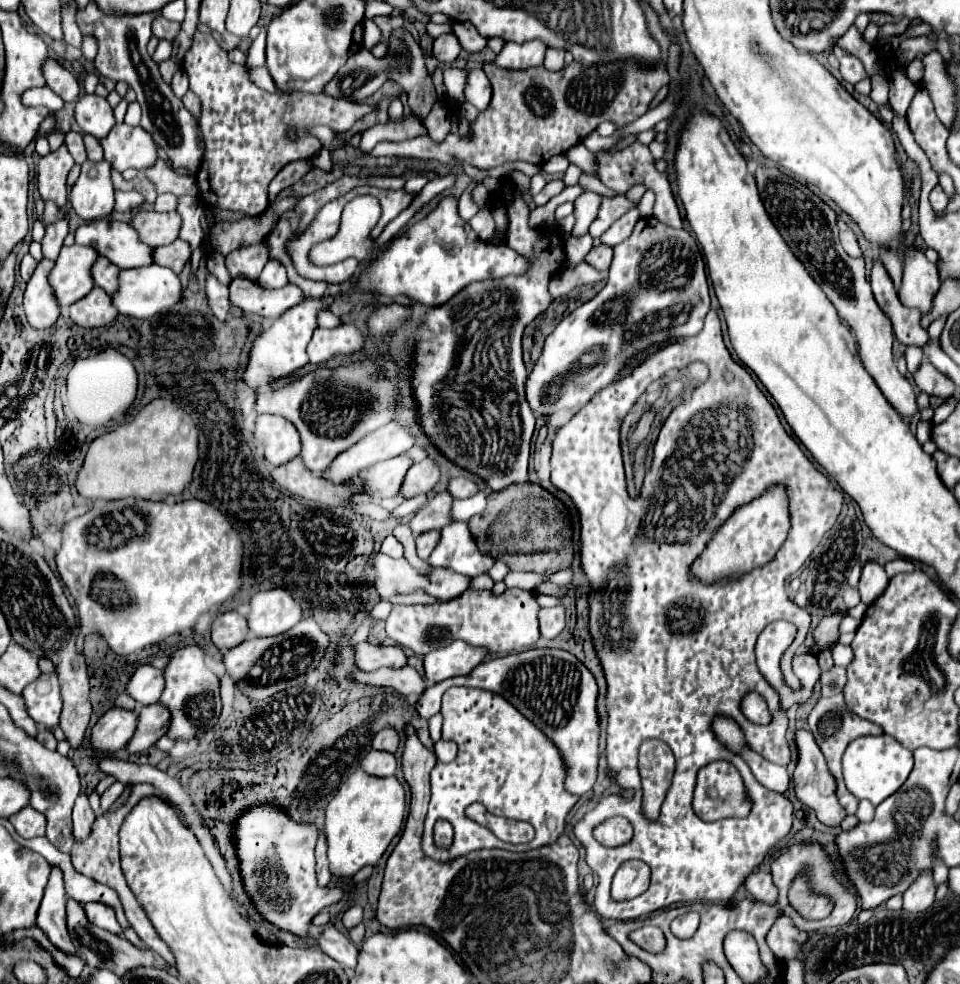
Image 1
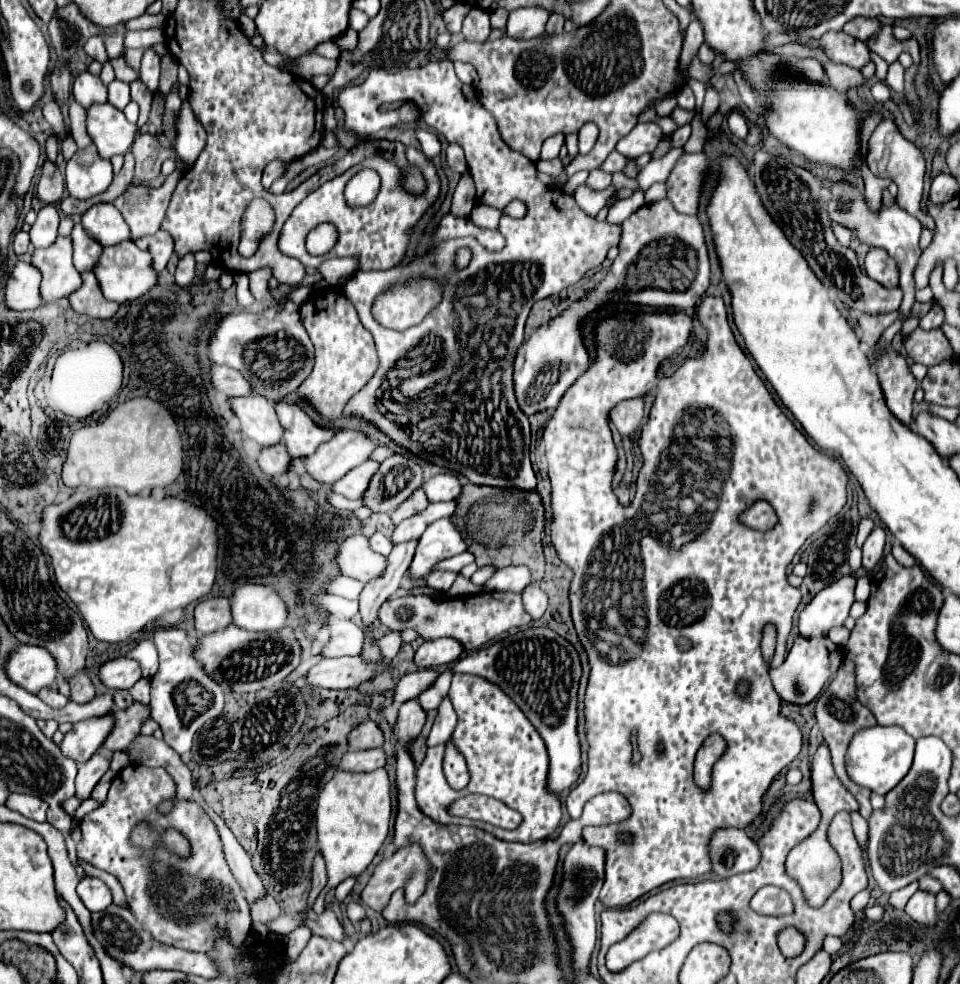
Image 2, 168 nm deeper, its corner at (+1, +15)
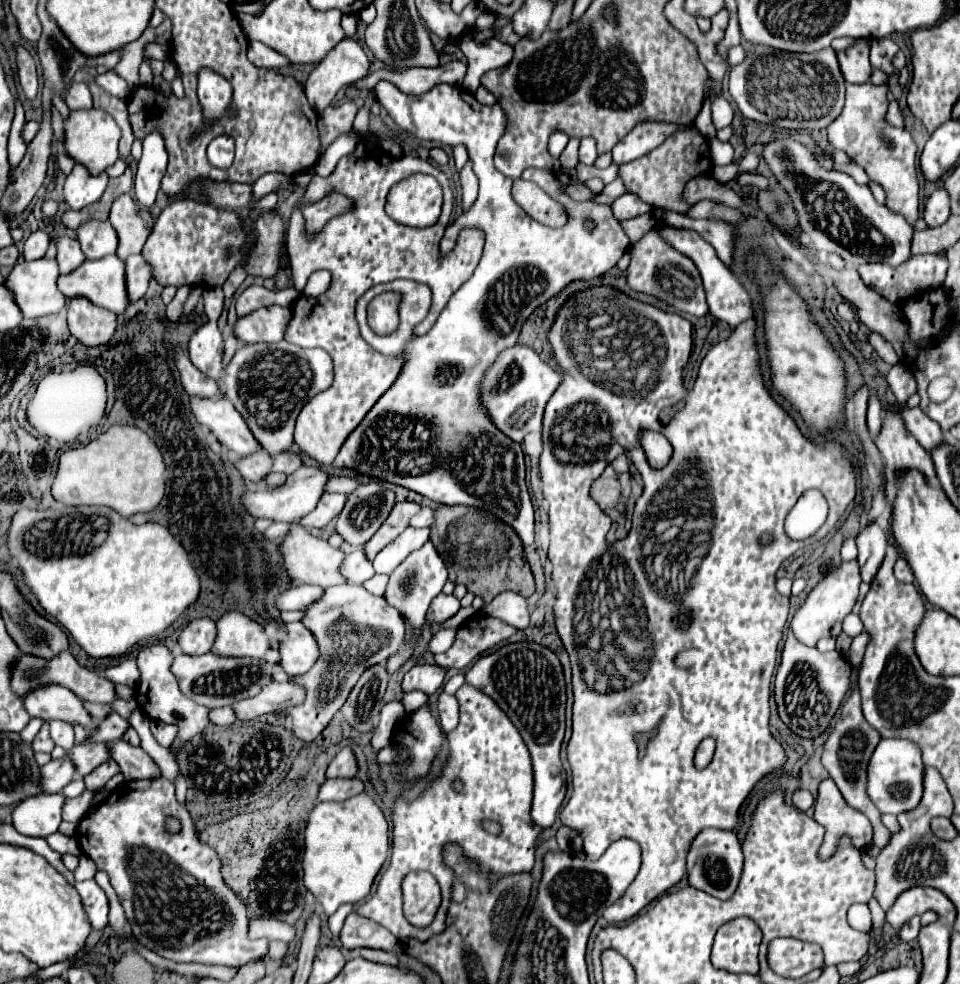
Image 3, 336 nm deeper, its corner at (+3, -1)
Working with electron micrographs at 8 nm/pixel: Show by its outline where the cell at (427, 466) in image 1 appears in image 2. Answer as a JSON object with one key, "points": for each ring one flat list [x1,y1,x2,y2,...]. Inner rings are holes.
{"points":[[392,454,372,474,362,502,374,514,392,512,420,486,422,468,418,462,408,454]]}

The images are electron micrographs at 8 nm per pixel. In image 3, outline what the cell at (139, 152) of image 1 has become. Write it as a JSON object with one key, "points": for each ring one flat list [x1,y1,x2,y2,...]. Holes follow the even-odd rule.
{"points":[[74,110,70,118,66,120,66,140,64,150,80,164,84,164,92,176,98,176,98,172,104,172,108,166,112,166,118,160,118,140,120,140,120,128,114,122,112,116,108,116,104,110]]}

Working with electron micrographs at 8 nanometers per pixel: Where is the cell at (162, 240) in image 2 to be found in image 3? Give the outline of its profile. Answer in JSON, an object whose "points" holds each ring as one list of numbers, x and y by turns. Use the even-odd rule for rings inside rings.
{"points":[[142,254,130,256,126,260,126,284,130,302,136,302,146,294,150,280,152,280,152,268,148,262,144,262,144,256]]}

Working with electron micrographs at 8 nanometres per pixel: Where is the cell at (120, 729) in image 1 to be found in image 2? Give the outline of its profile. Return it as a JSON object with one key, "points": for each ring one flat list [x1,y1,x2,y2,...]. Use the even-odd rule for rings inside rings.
{"points":[[104,716,102,720,84,720,72,726,72,730,64,736,60,750,66,758,74,760,76,764,86,762,100,746,102,740,106,740,106,736,110,734,110,724,112,716]]}

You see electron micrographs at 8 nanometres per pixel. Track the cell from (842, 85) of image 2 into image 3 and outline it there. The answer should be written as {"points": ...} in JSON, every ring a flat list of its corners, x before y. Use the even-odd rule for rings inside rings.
{"points":[[872,82,848,84,846,104,842,114,828,126,828,138,836,150,844,150,850,158,856,160,868,174,868,178,880,184,886,192,886,206,902,214,908,224,916,224,920,218,918,210,918,176,916,176,916,144,910,132,902,128,888,126,882,118,888,110,886,98,888,84,874,86]]}

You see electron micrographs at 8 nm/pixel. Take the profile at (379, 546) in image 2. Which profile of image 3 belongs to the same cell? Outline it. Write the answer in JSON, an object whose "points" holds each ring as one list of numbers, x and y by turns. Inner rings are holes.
{"points":[[356,548,354,552,346,554,344,566,342,566,342,574,344,574,344,576,348,578,348,582,352,582,352,584,362,584,362,582,366,582,368,578,374,576,374,572,372,572,372,562,366,560,362,548]]}

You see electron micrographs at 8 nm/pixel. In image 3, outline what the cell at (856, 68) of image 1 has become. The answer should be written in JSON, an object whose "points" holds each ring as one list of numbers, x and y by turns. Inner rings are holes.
{"points":[[856,40,856,44,852,44,850,48,836,54,846,82,862,84,862,82,870,80,872,68,868,62,868,50,870,50,868,40]]}

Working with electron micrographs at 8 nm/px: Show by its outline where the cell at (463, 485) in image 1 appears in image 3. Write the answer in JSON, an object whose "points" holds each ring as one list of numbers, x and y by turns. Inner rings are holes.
{"points":[[422,504,422,510,410,520,410,526,422,528,422,526,432,526,434,522,434,508,430,504]]}

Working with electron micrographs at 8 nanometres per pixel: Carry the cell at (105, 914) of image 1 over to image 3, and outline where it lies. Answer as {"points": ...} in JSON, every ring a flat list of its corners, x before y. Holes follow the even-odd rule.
{"points":[[76,882,76,890,82,898,84,912,92,924,92,930,104,930,108,926,108,898,106,892,94,882]]}

